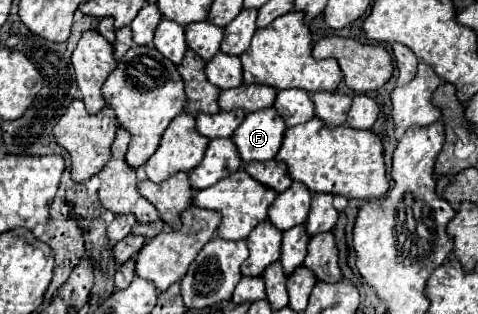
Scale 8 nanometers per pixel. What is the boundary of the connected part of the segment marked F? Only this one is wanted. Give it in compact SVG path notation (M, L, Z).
M274 107L252 111L244 117L232 139L244 163L272 159L282 143L286 131L284 119Z

